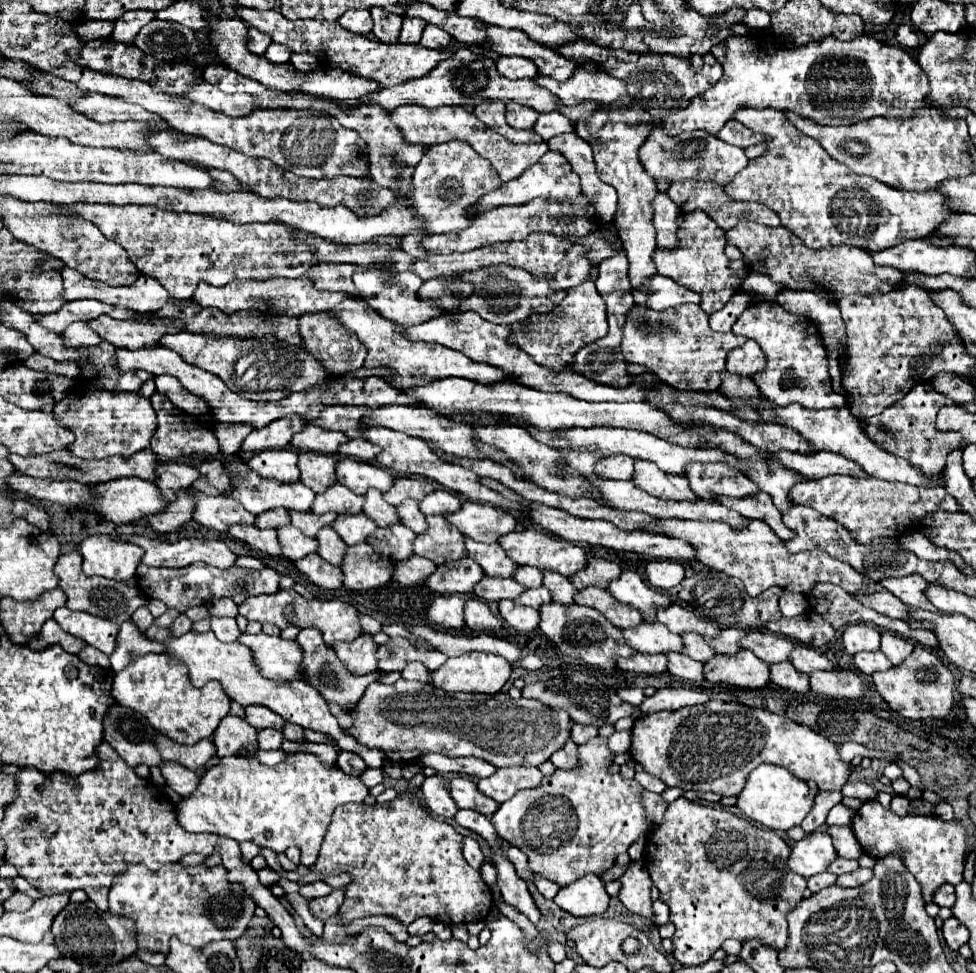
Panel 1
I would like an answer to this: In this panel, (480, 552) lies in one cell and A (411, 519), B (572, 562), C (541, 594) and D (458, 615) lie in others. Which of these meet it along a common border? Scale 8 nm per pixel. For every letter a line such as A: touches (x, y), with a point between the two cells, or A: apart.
A: apart
B: touches (507, 555)
C: apart
D: apart

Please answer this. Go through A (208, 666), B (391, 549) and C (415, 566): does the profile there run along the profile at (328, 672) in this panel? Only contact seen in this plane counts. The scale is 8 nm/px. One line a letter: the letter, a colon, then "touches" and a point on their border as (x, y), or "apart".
A: touches (315, 689)
B: apart
C: apart

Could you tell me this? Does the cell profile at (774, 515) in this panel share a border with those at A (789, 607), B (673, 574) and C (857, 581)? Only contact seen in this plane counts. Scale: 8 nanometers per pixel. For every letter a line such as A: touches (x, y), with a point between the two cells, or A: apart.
A: apart
B: apart
C: touches (769, 526)

